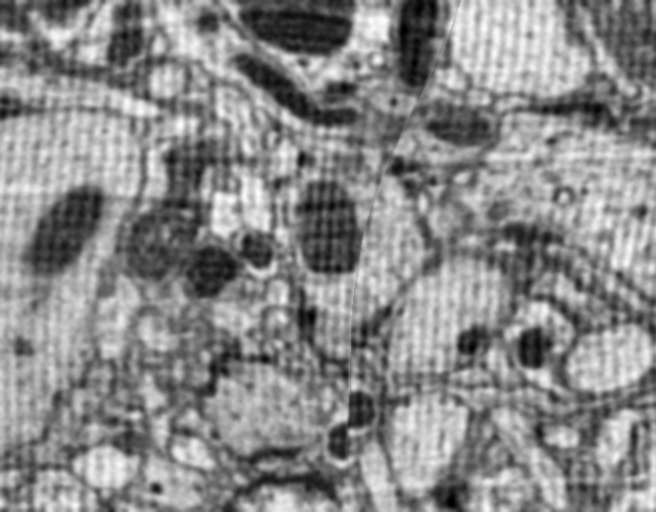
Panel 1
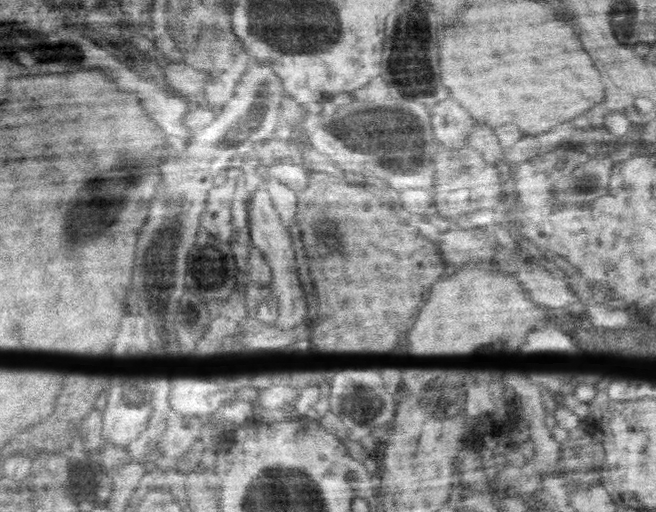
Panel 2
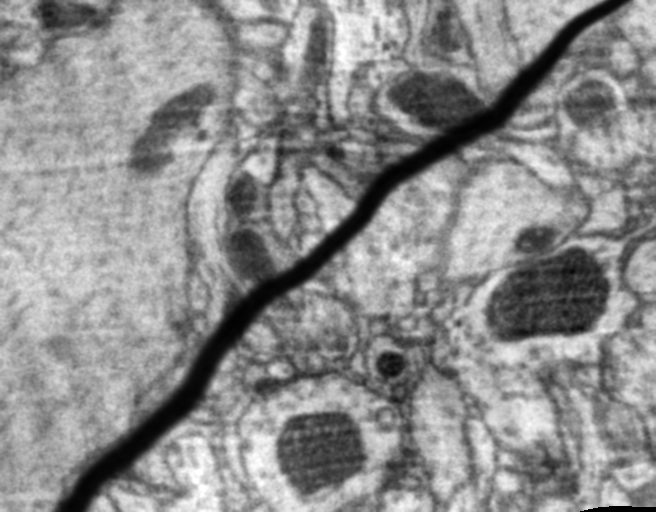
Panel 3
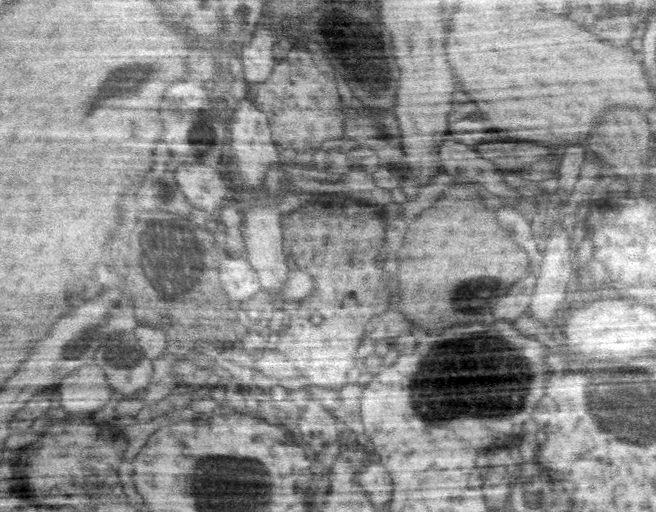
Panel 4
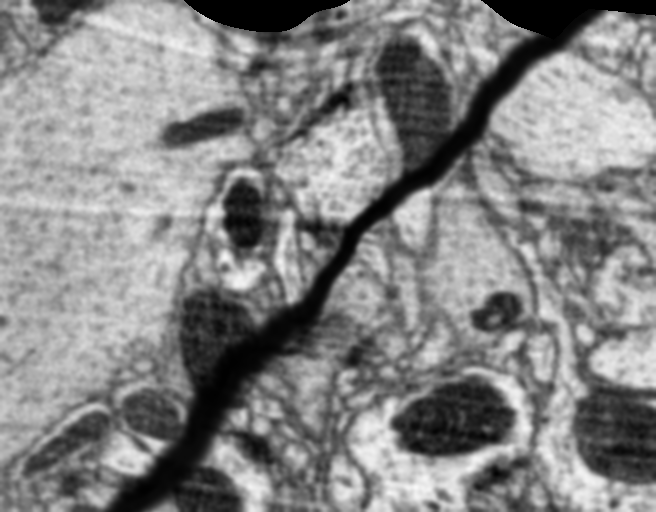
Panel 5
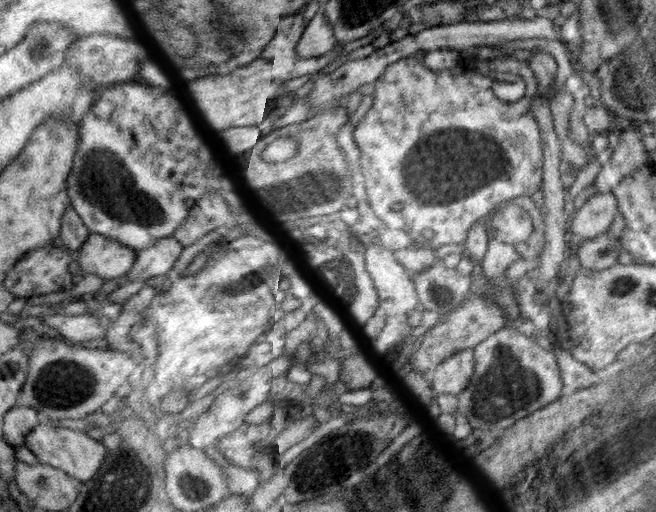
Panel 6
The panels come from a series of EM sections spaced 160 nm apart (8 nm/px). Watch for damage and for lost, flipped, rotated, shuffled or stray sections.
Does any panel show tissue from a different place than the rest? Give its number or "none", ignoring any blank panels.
6

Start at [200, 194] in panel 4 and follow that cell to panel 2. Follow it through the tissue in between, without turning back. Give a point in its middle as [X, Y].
[218, 217]

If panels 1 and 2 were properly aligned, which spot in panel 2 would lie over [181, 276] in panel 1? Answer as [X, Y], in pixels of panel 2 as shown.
[181, 293]

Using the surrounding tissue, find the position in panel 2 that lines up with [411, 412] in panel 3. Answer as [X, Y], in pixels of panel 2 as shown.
[385, 470]

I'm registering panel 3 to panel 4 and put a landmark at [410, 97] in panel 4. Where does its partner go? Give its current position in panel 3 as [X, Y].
[490, 77]

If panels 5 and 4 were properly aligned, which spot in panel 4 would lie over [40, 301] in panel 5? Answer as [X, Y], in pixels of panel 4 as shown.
[4, 219]

